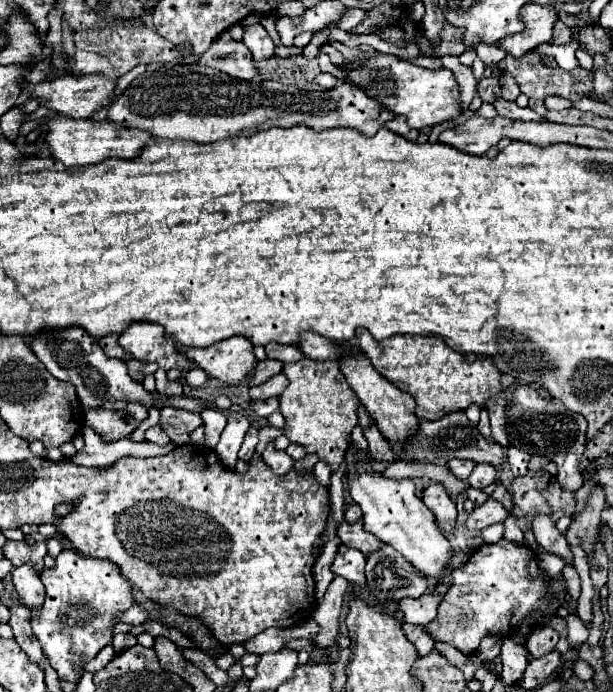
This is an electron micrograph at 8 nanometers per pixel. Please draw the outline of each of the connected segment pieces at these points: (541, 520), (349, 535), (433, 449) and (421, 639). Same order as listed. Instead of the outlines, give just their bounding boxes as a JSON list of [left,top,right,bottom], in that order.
[[532,515,574,565],[338,521,382,555],[408,411,504,473],[402,623,434,657]]

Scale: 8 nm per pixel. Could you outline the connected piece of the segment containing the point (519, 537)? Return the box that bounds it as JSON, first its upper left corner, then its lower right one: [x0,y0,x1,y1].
[504,517,524,545]

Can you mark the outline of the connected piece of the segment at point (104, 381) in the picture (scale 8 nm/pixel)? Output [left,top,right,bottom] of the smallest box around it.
[30,327,204,413]

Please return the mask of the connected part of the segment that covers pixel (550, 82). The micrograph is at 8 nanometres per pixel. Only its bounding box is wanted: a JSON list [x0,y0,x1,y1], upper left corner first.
[498,49,594,117]

